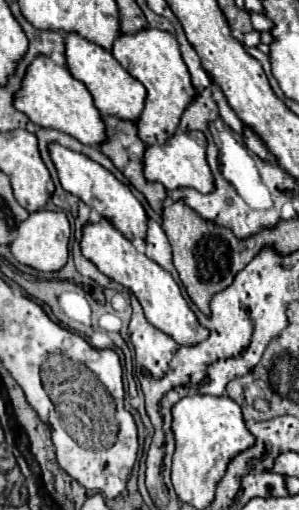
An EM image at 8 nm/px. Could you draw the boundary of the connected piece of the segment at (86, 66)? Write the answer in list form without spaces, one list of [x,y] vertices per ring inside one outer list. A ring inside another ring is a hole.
[[[66,33],[66,67],[68,71],[86,85],[90,91],[96,109],[102,115],[114,115],[120,119],[136,121],[144,109],[144,99],[146,99],[146,89],[144,85],[134,79],[116,59],[110,51],[102,49],[100,45],[86,41],[84,37],[78,37],[78,33]]]

